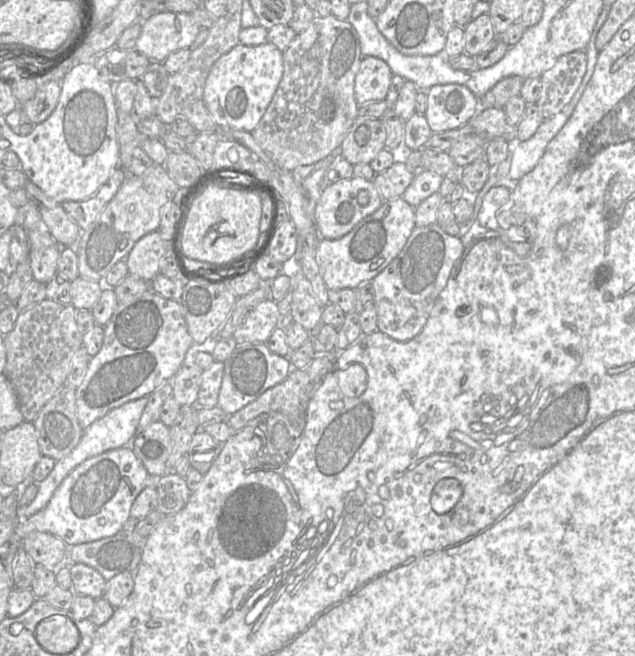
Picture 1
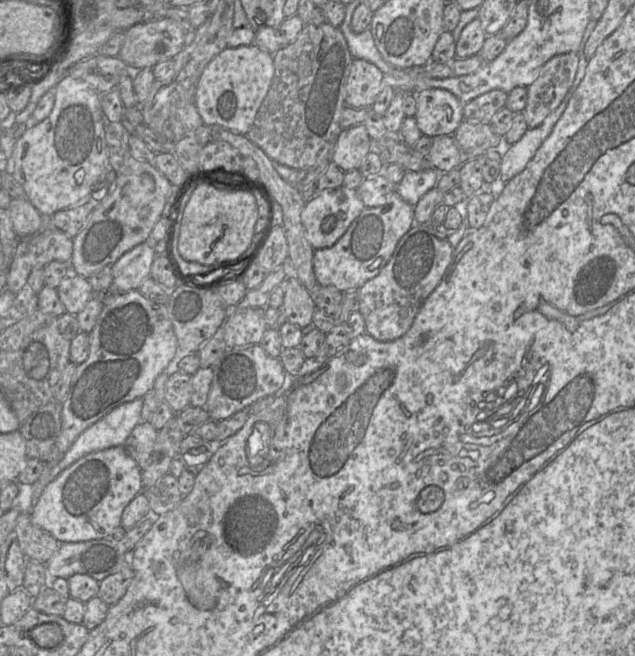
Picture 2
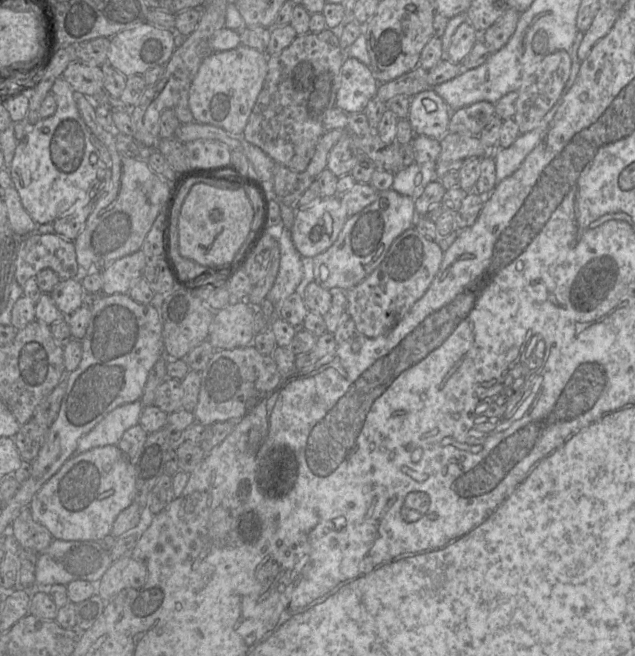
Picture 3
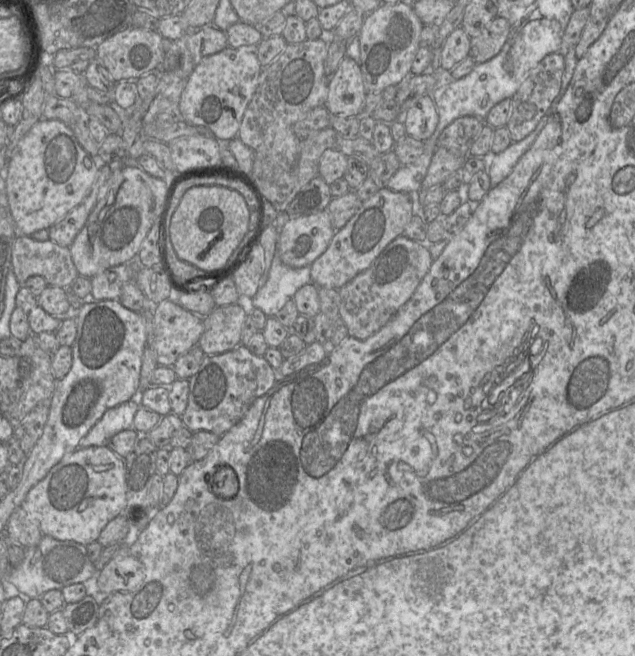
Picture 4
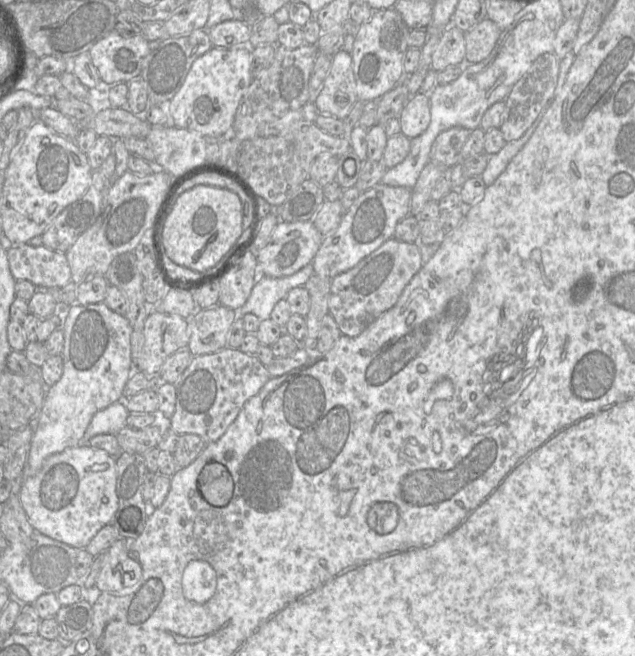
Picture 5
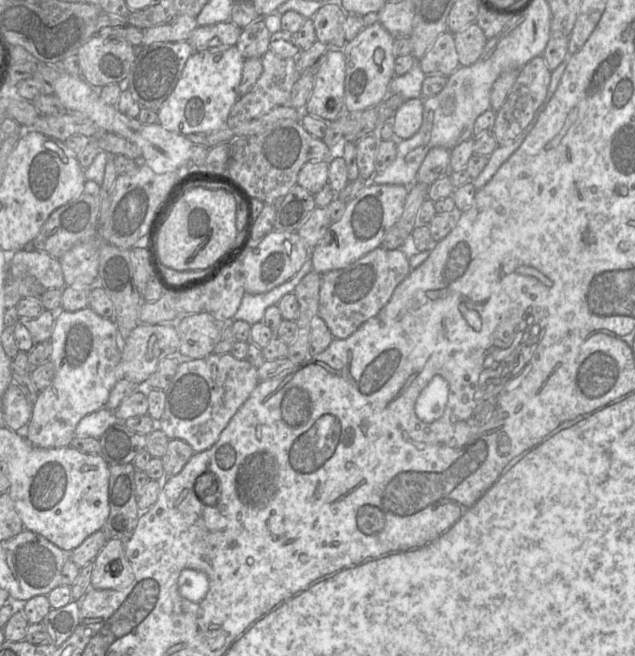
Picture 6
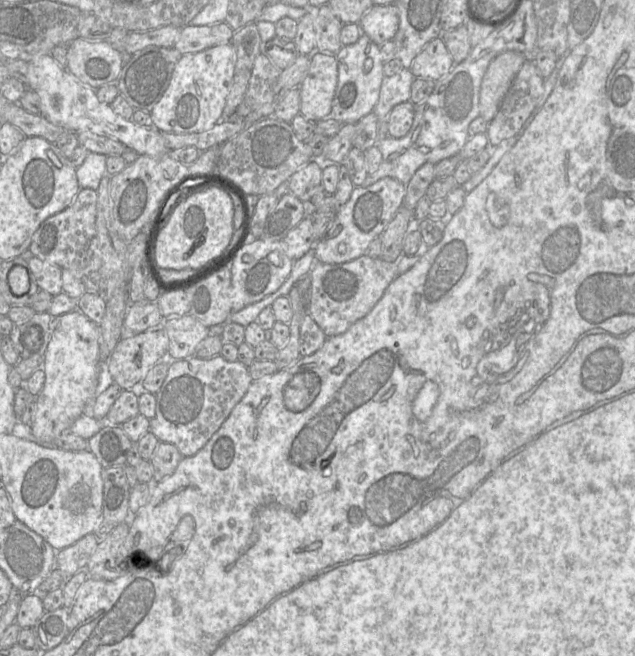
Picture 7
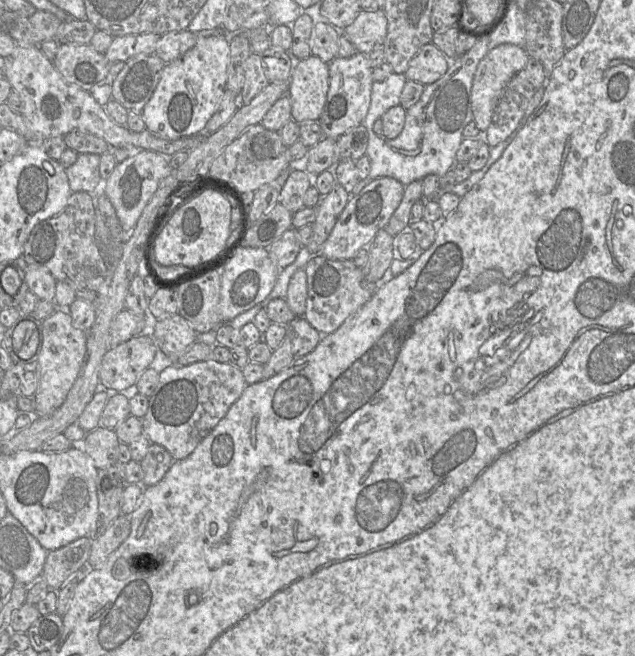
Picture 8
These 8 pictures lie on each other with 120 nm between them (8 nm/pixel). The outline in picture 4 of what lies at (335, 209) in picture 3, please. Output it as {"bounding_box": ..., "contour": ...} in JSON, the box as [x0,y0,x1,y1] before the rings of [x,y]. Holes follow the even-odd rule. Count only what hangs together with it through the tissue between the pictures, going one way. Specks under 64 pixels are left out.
{"bounding_box":[277,210,335,266],"contour":[[[327,210],[290,217],[279,234],[277,253],[287,266],[310,266],[326,251],[335,232]]]}

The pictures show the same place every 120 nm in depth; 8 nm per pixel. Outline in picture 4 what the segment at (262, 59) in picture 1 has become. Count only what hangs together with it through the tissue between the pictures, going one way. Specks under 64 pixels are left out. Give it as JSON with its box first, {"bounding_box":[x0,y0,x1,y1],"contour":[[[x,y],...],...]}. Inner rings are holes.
{"bounding_box":[179,46,263,140],"contour":[[[256,46],[226,47],[204,57],[187,79],[179,108],[183,119],[208,128],[217,140],[237,137],[244,112],[252,99],[263,67],[259,63]]]}

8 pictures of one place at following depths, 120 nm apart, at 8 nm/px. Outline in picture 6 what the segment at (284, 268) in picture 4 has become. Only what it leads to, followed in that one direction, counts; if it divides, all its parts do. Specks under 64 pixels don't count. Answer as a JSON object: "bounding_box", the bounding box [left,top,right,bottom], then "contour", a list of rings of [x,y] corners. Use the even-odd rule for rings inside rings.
{"bounding_box":[232,253,312,325],"contour":[[[310,253],[310,257],[307,258],[305,263],[301,267],[301,269],[295,274],[295,276],[287,280],[283,284],[265,293],[250,294],[245,292],[240,306],[234,314],[232,320],[243,320],[250,325],[262,321],[262,317],[266,308],[272,305],[277,305],[277,303],[285,294],[293,293],[298,283],[311,270],[312,261]]]}

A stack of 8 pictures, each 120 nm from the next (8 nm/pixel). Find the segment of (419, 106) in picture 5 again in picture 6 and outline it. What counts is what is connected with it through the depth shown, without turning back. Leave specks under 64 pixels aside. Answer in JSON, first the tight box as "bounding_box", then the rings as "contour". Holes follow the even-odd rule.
{"bounding_box":[393,99,423,140],"contour":[[[408,99],[396,110],[393,115],[393,139],[404,140],[417,133],[423,121],[423,100]]]}

